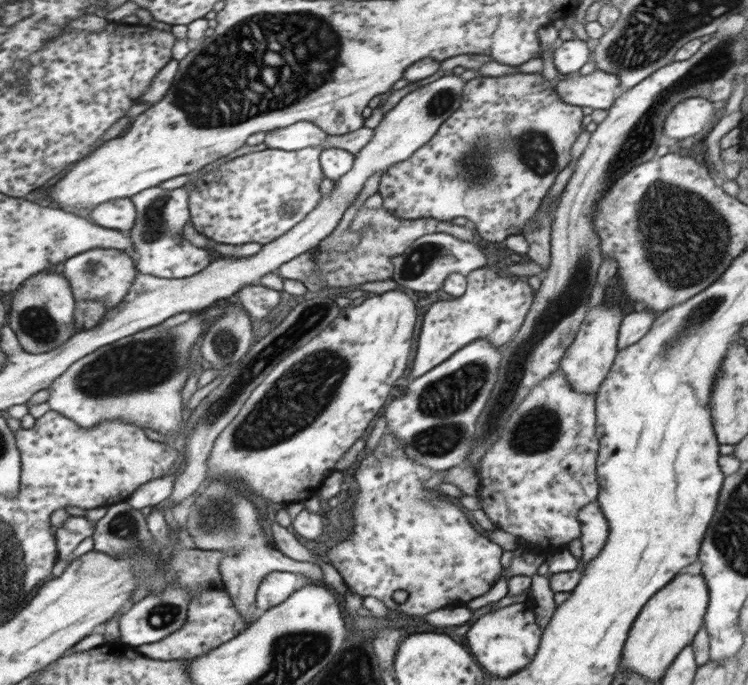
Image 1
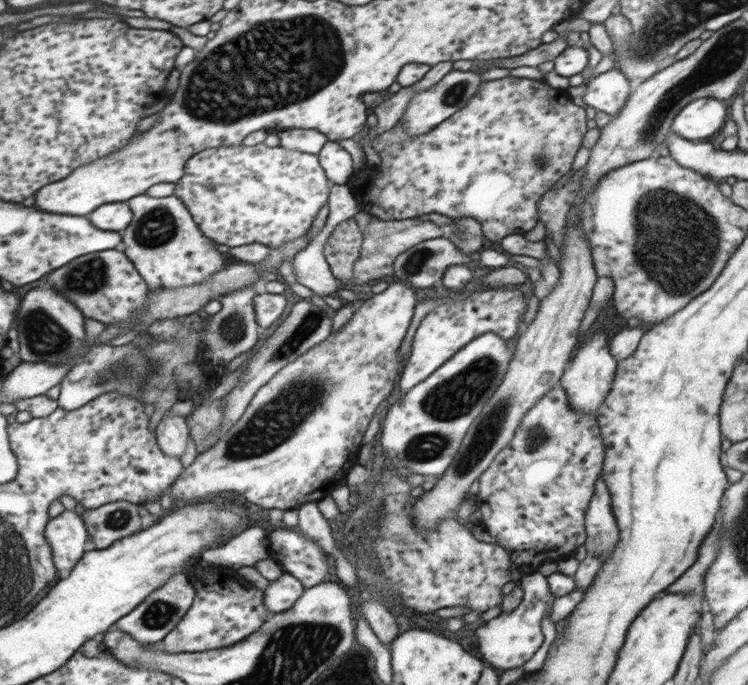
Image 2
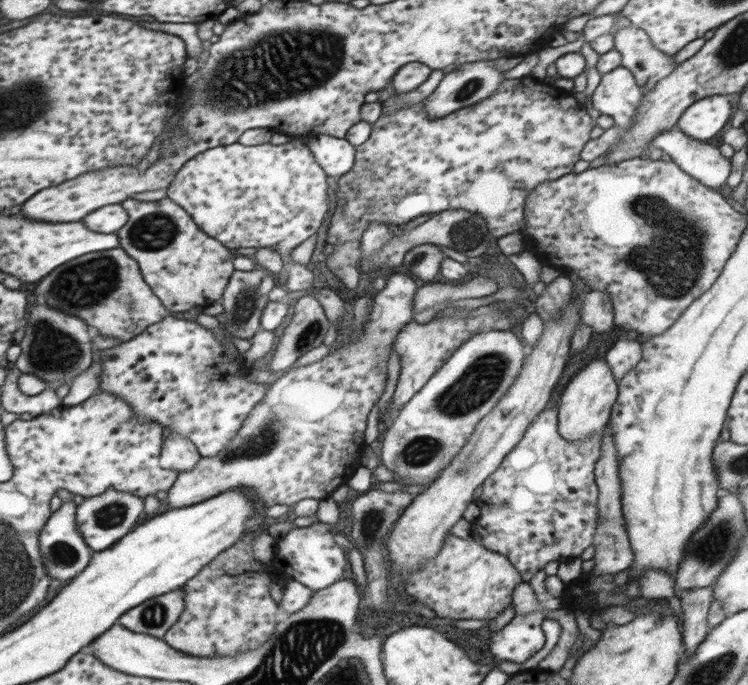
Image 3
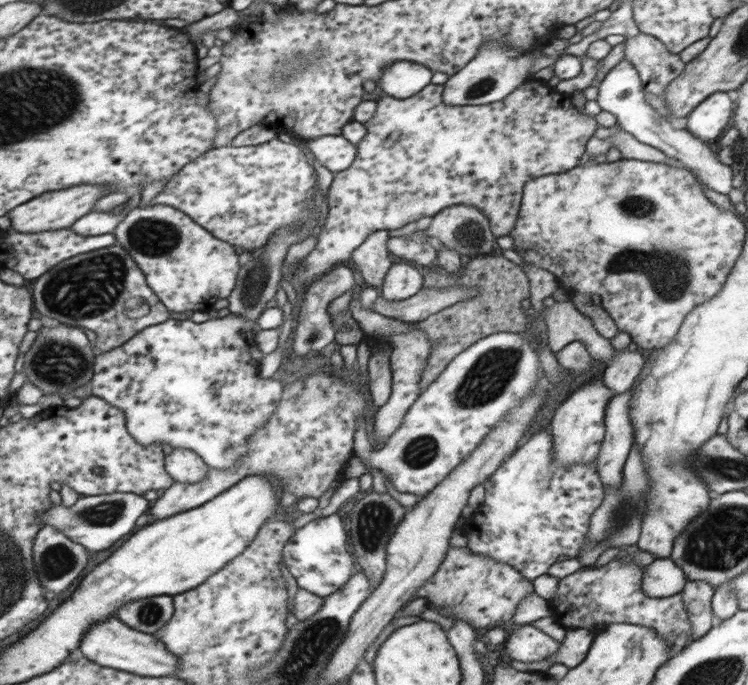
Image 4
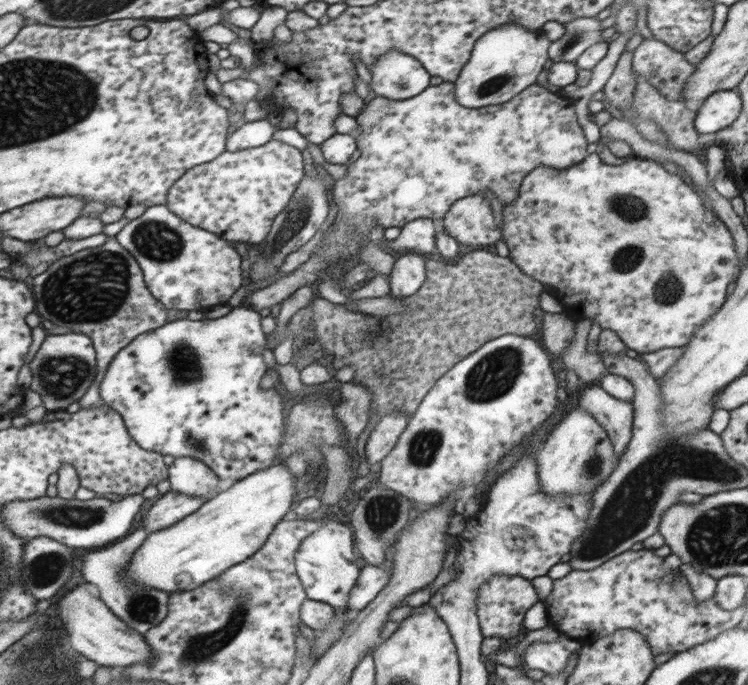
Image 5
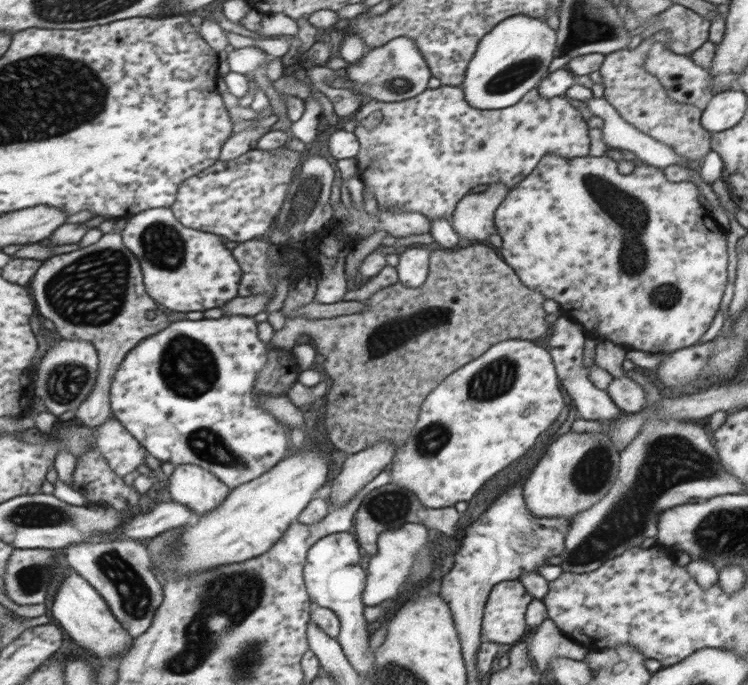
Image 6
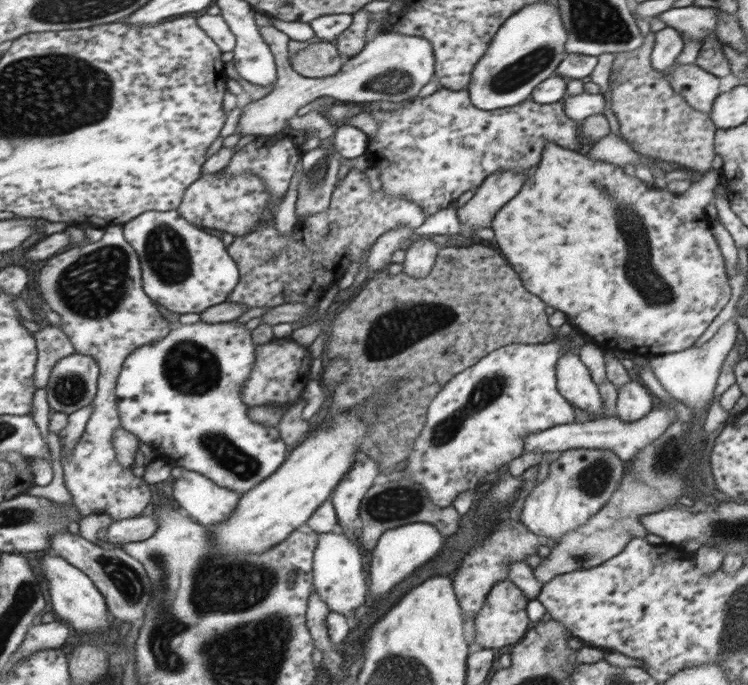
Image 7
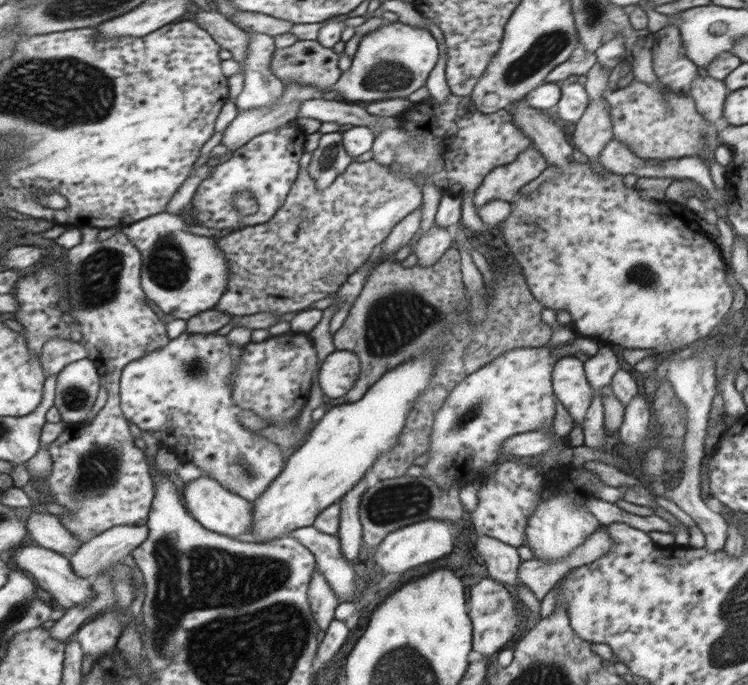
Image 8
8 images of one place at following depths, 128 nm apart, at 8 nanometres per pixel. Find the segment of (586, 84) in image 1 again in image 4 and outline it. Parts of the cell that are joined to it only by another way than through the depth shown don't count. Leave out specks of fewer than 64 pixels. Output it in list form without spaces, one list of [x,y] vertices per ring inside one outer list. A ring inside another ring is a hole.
[[[625,57],[614,66],[606,77],[598,83],[598,102],[602,111],[616,117],[620,128],[629,132],[638,142],[657,148],[670,158],[676,158],[693,175],[704,182],[710,190],[728,195],[732,190],[732,168],[718,159],[718,154],[712,151],[711,143],[696,138],[687,129],[677,130],[670,125],[670,120],[662,116],[656,109],[646,103],[643,84],[634,65]]]

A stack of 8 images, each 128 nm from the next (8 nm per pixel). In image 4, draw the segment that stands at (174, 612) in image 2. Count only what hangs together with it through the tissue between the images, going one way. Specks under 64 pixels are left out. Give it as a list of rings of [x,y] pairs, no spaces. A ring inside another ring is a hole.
[[[168,595],[138,598],[120,606],[116,616],[134,630],[156,635],[174,614],[174,599]]]

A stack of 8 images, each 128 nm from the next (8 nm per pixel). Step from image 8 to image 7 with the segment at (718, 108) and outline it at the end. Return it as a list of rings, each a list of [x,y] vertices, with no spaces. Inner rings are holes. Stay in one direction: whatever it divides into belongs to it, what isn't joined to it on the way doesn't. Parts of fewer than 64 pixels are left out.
[[[693,63],[672,65],[666,78],[692,108],[710,114],[714,99],[720,95],[718,77]]]

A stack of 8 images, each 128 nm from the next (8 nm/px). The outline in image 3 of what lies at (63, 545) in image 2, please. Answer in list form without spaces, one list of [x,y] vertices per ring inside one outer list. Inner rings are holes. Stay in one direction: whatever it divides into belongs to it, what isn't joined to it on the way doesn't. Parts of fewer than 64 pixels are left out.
[[[64,500],[62,506],[52,514],[50,521],[47,521],[46,528],[42,530],[40,538],[42,545],[42,556],[46,573],[56,580],[56,584],[62,580],[70,580],[88,565],[90,561],[90,547],[84,541],[82,533],[78,530],[77,506],[74,500]]]

